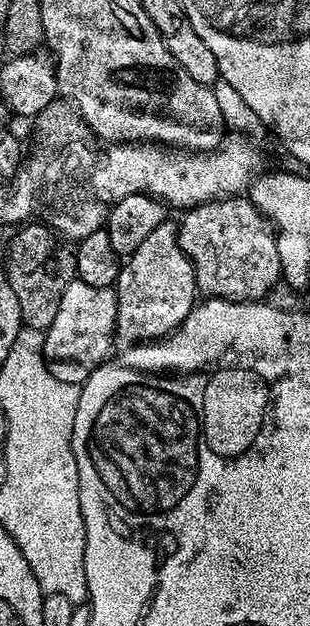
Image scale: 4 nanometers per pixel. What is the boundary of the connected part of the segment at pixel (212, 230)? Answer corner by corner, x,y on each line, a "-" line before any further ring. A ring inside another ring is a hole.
236,195
234,197
221,197
218,201
207,201
204,205
194,205
193,208
186,210
180,217
183,218
178,218
177,221
179,226
179,246
181,247
181,251
185,251
185,255
193,263
197,287
199,288
199,293
202,294
204,298
220,297
226,301
262,301
266,298
271,288
280,284
283,276
283,268
281,267
281,255
277,255
277,239
275,238
274,228
271,222
267,220
266,215
246,196

